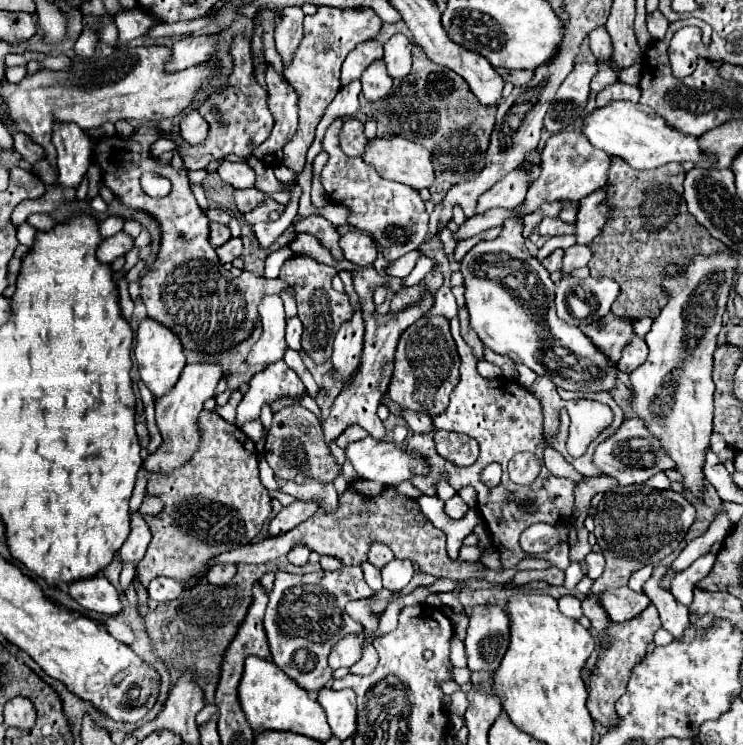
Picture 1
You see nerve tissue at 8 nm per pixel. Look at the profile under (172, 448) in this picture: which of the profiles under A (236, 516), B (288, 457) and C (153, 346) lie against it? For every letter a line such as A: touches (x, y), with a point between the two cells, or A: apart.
A: touches (191, 457)
B: apart
C: touches (173, 385)

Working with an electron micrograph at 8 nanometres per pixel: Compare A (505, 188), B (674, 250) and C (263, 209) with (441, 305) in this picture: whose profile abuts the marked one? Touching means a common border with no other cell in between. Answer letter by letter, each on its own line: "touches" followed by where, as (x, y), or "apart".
A: apart
B: apart
C: apart

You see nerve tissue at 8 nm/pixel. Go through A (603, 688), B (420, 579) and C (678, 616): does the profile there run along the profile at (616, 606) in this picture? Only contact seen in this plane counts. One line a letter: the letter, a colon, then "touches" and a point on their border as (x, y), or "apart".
A: touches (633, 617)
B: apart
C: touches (646, 596)

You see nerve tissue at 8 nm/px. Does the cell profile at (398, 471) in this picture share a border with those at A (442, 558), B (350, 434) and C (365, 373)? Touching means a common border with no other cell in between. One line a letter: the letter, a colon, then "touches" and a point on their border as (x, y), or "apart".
A: touches (376, 481)
B: touches (355, 441)
C: touches (375, 437)

